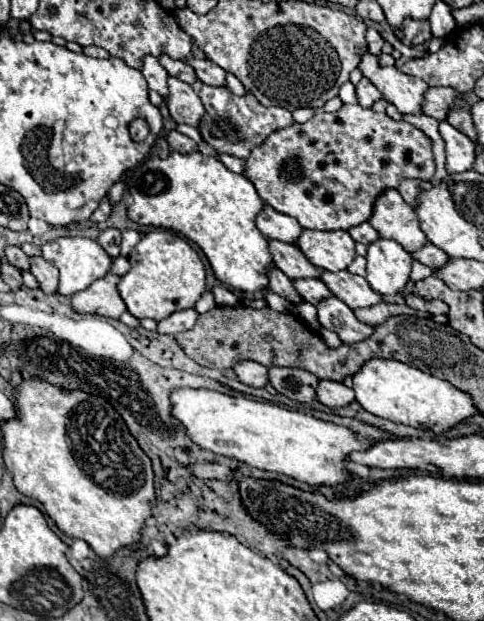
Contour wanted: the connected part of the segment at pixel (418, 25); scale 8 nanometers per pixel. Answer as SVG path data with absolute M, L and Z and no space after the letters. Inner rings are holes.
M405 18L405 24L401 26L401 32L405 36L407 42L411 42L413 46L427 46L429 40L433 38L431 34L431 26L429 20L413 20L413 18Z

